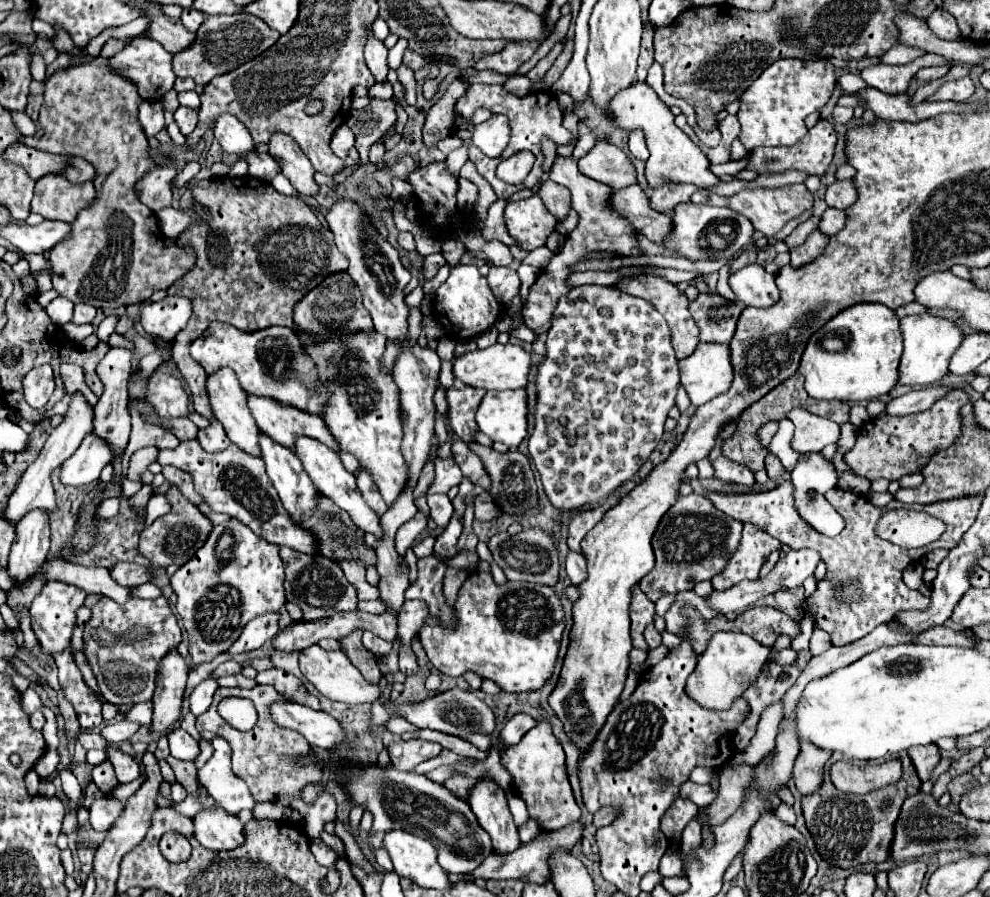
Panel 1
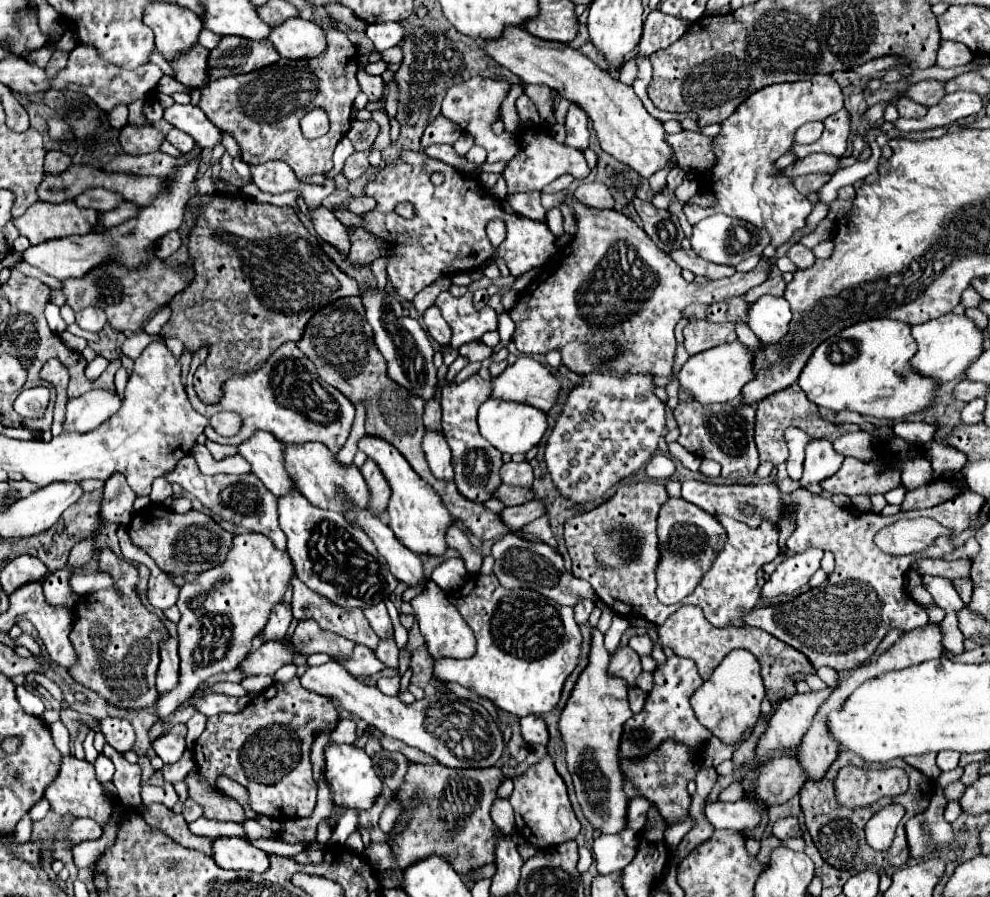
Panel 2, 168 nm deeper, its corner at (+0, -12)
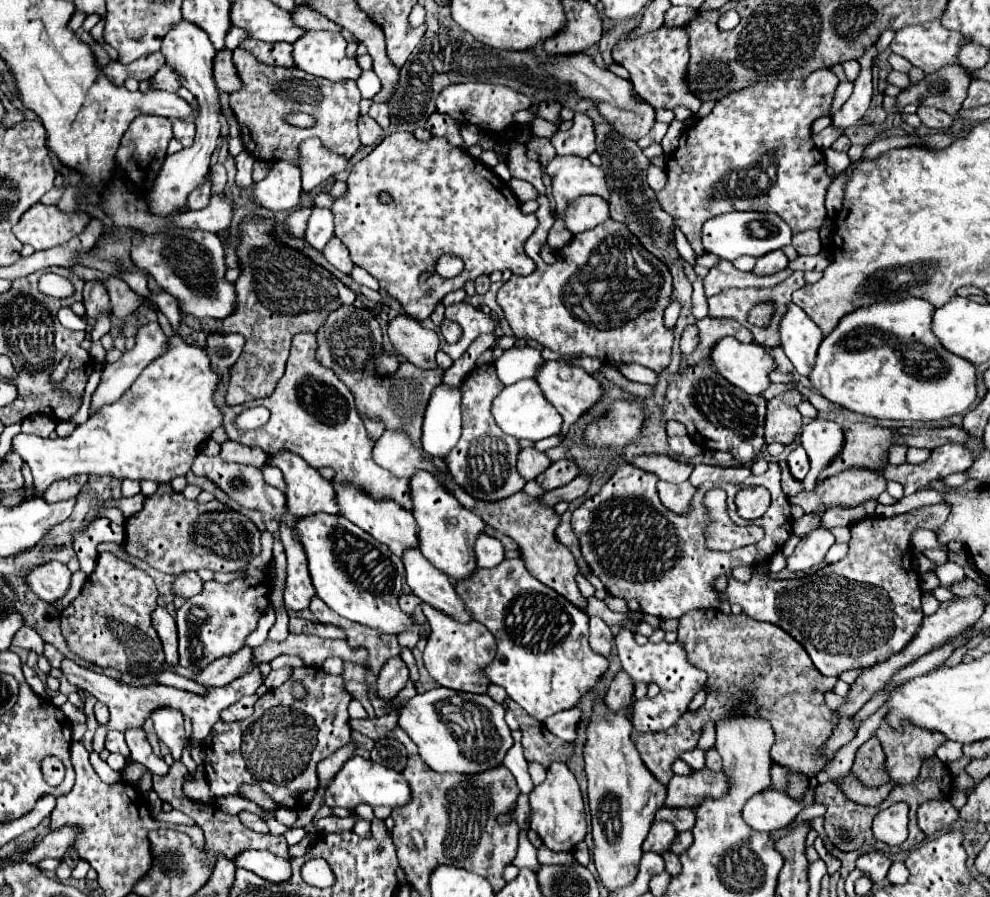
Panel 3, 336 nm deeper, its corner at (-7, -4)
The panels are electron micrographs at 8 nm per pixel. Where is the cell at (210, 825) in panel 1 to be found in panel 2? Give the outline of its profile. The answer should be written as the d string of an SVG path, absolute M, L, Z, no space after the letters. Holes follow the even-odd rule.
M217 837L213 841L215 863L221 869L265 873L269 869L269 857L249 841L239 837Z

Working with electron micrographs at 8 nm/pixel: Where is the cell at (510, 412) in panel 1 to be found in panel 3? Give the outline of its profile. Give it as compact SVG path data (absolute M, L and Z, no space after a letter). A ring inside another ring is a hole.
M524 379L504 387L492 401L492 417L506 435L512 435L516 439L540 441L544 437L556 435L562 429L562 415L554 409L552 403L548 403L548 399L544 399L534 379Z

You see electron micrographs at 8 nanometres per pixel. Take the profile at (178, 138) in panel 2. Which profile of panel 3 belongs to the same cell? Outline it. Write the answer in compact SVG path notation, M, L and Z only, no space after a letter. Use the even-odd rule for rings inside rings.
M174 121L174 137L184 145L190 147L196 135L196 125L192 121Z

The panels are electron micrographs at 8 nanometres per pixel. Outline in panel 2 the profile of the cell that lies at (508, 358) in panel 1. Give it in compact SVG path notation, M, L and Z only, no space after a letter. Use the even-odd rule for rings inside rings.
M527 355L509 365L499 377L491 381L491 385L491 397L533 405L545 413L551 411L561 391L561 383L551 375L551 371Z

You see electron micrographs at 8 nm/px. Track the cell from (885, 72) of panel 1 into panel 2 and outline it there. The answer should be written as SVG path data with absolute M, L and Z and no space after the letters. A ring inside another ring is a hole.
M899 97L899 103L897 103L897 111L901 117L907 117L907 119L919 119L919 117L925 117L925 107L905 99L905 97Z

